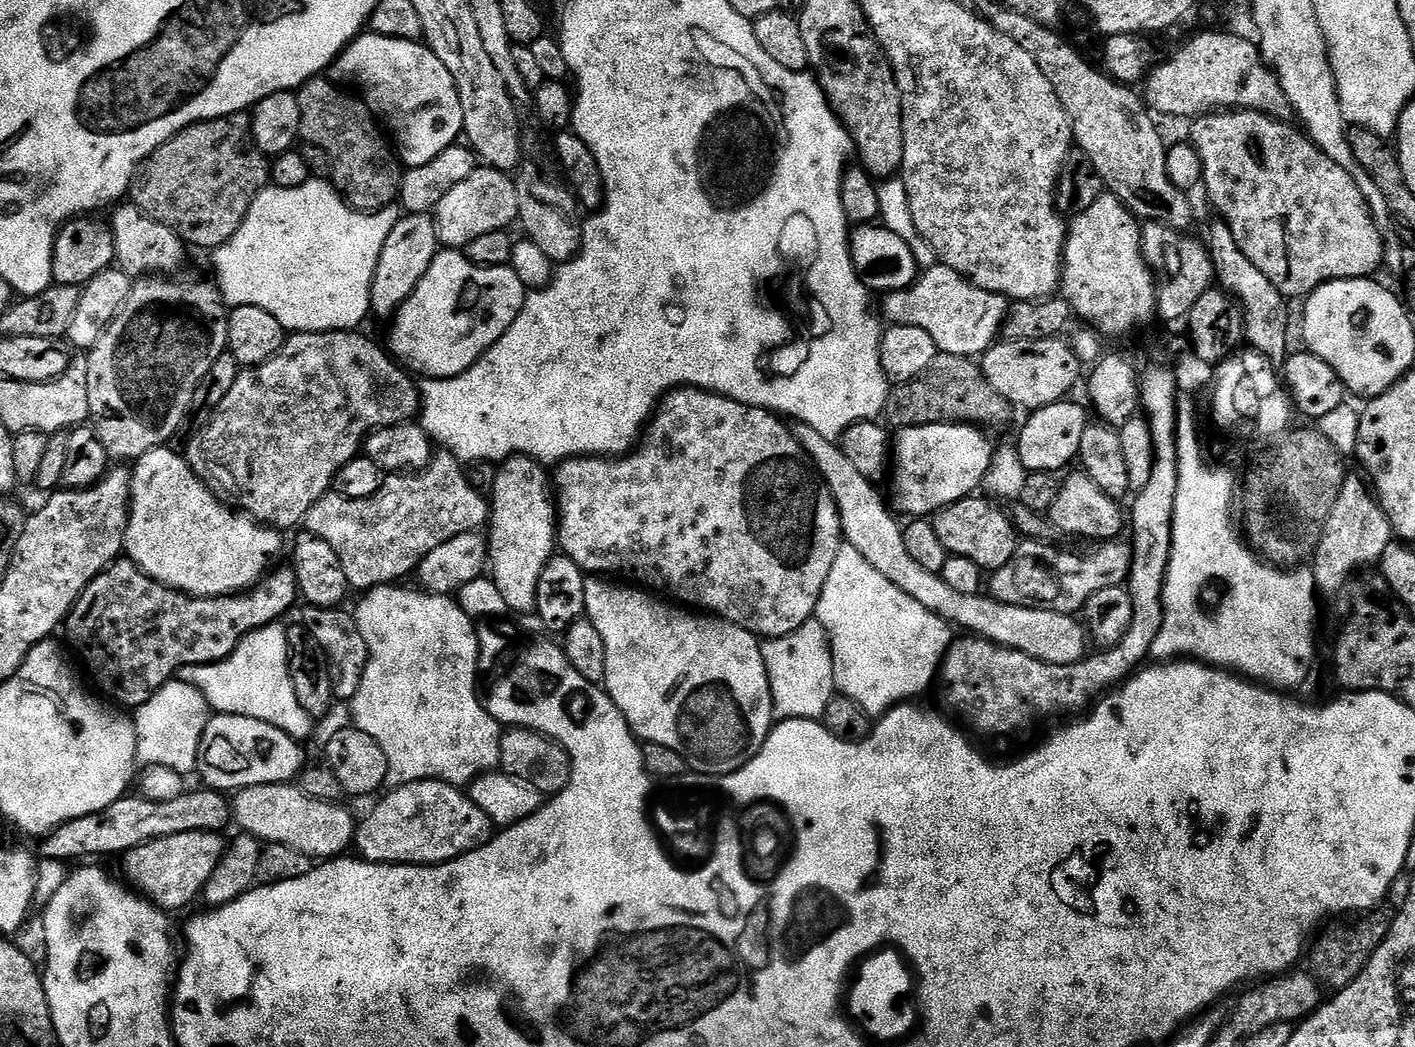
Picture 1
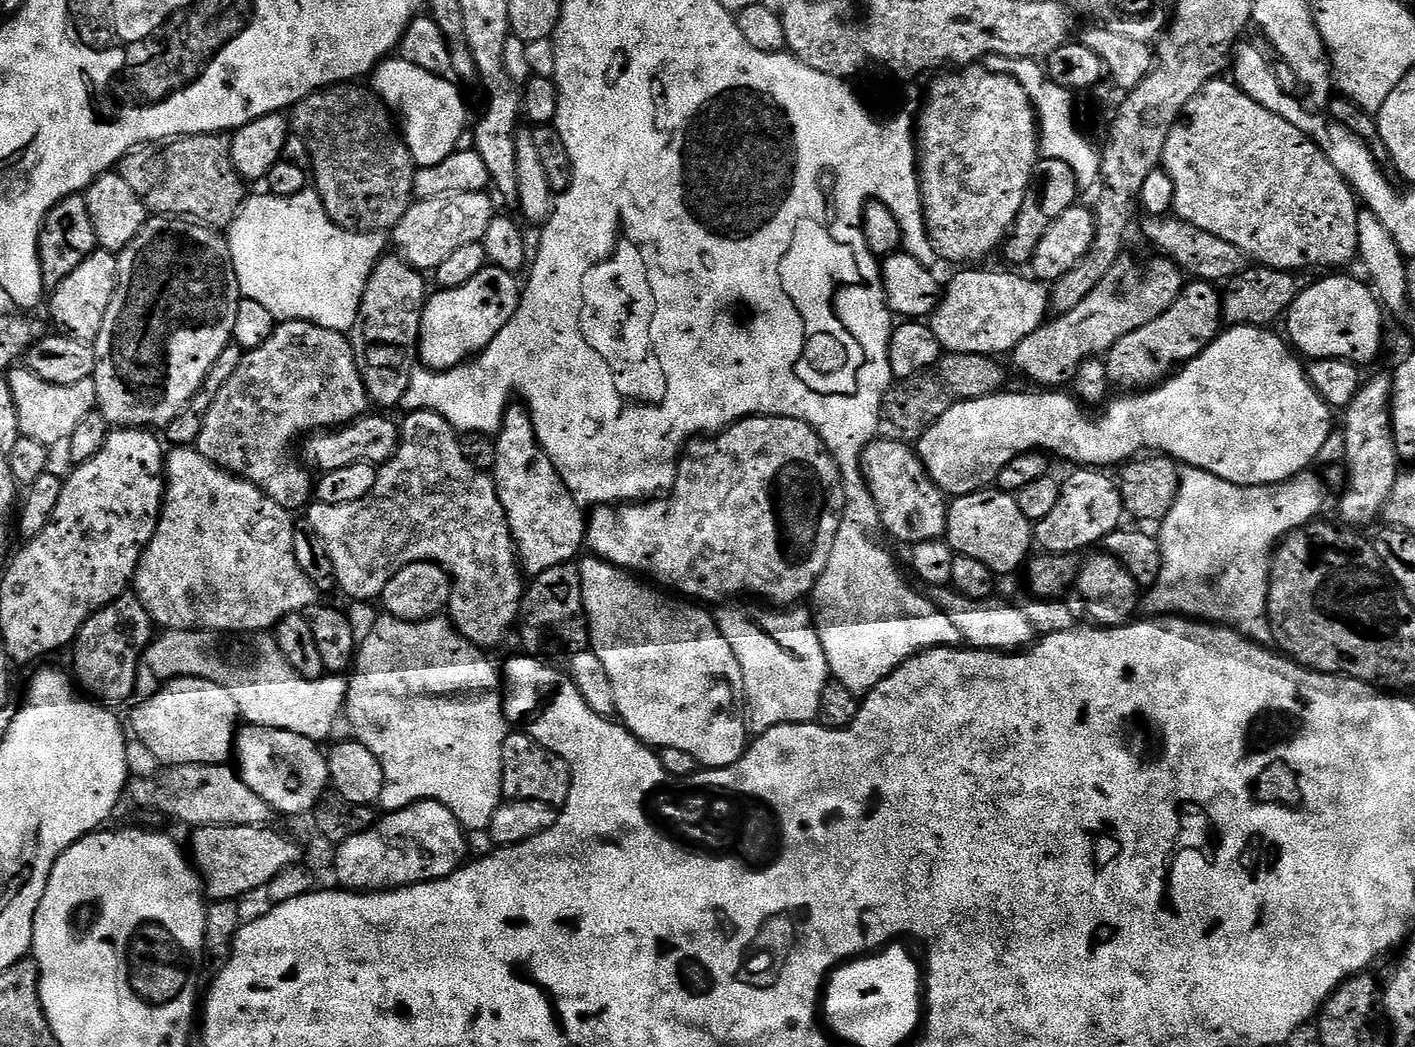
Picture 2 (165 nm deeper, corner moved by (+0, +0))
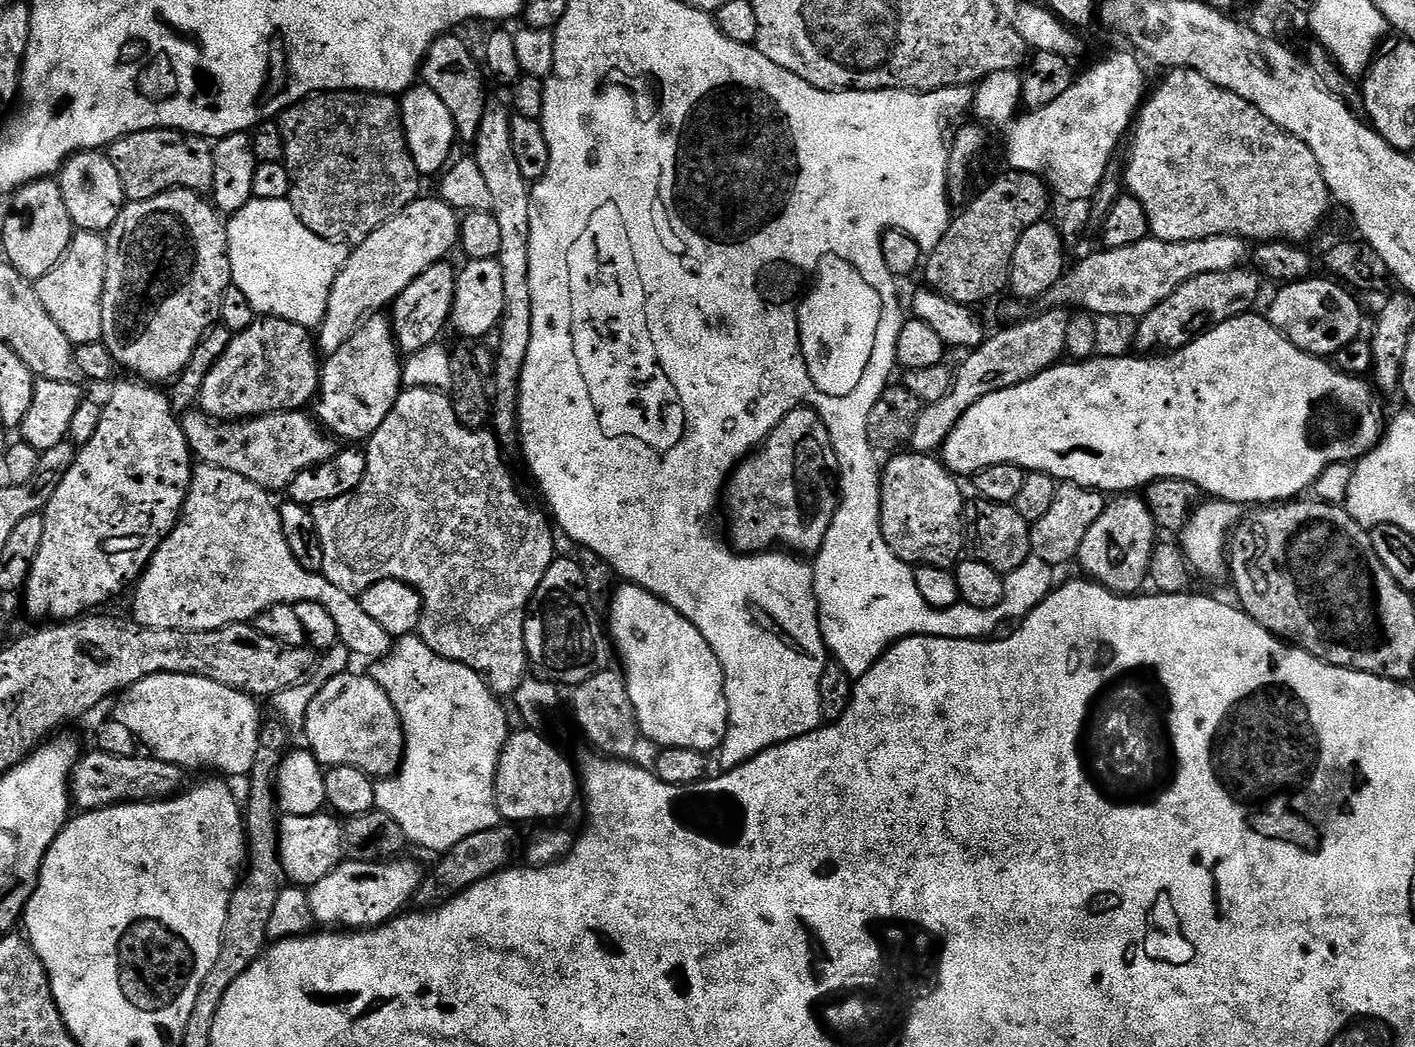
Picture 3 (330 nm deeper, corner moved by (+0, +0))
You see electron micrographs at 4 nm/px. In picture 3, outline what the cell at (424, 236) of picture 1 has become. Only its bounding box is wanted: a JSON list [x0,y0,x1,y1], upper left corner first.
[314,314,403,441]

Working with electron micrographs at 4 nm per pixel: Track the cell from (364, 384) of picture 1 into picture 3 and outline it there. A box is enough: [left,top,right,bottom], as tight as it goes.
[199,316,321,420]

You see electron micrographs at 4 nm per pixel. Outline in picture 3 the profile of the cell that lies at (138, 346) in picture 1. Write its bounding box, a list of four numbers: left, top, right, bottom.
[102,188,233,386]

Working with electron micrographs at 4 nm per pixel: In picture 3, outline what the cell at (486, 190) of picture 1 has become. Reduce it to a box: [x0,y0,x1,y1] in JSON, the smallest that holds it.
[318,198,461,357]

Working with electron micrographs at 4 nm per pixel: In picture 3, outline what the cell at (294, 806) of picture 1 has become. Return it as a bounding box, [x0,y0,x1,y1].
[70,750,185,812]

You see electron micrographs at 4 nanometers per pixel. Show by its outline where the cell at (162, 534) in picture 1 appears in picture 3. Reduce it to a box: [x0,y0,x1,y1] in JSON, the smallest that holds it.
[131,463,394,662]

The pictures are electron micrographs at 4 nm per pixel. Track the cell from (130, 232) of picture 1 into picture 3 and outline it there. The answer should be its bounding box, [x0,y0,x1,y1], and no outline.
[58,151,126,234]

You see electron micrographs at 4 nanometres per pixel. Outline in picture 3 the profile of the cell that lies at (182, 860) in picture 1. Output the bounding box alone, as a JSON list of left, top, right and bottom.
[278,810,346,890]

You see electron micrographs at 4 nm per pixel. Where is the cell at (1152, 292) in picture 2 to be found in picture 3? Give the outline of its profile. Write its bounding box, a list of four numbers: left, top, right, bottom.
[911,308,1069,453]

